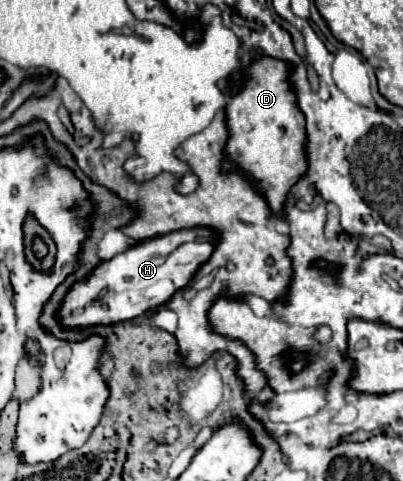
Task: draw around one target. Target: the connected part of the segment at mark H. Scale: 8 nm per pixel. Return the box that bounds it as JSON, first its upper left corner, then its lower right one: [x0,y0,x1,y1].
[59,228,215,330]

